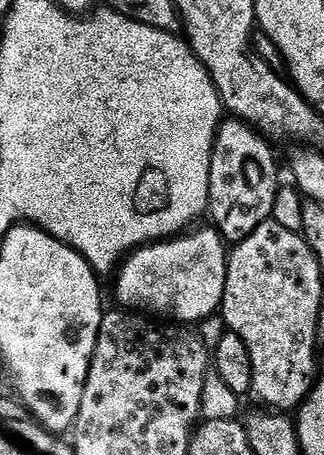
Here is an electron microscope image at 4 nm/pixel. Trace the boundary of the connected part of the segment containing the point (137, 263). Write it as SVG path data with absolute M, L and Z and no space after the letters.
M199 227L131 252L119 264L115 276L116 299L121 303L117 304L176 325L192 325L188 323L200 323L212 314L215 316L224 300L230 251L215 227Z

